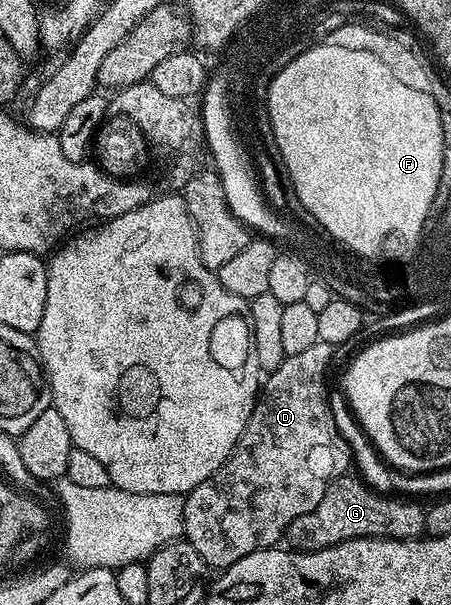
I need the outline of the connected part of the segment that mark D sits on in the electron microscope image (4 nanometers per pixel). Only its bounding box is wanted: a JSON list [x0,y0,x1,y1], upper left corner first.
[182,341,351,568]

